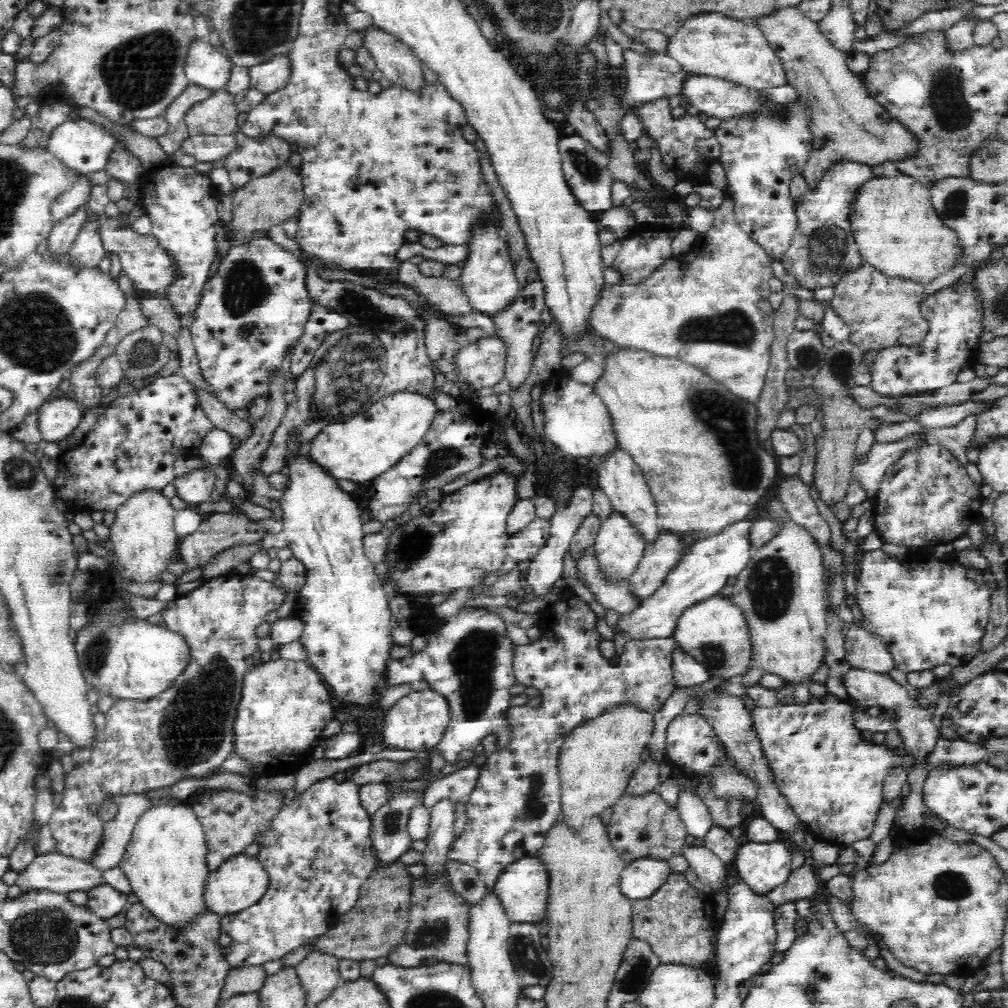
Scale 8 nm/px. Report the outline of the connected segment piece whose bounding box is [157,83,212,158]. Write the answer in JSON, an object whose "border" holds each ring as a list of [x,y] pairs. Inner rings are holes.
{"border":[[[190,83],[182,94],[174,102],[168,104],[168,108],[162,112],[161,116],[166,123],[166,132],[157,138],[157,142],[162,149],[175,158],[178,151],[178,144],[182,140],[189,138],[188,128],[185,124],[188,112],[196,106],[196,104],[207,99],[212,92],[204,90],[199,86]]]}

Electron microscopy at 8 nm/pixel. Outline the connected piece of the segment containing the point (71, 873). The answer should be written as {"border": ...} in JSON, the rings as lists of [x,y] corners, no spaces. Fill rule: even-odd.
{"border":[[[58,849],[44,854],[36,854],[36,859],[18,876],[16,885],[22,890],[51,890],[60,893],[72,893],[78,891],[90,892],[98,886],[104,886],[106,879],[104,873],[93,868],[89,863],[73,856],[66,855]]]}

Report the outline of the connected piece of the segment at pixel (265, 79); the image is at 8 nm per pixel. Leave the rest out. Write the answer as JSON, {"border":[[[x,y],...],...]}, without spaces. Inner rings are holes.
{"border":[[[288,53],[273,56],[266,62],[250,67],[250,84],[267,95],[288,86],[290,76],[292,76],[292,59]]]}

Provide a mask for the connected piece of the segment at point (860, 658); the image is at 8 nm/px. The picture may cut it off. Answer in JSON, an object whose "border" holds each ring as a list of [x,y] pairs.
{"border":[[[858,620],[846,626],[844,640],[845,660],[852,669],[886,674],[895,668],[894,658],[884,642],[876,634],[865,630]]]}

